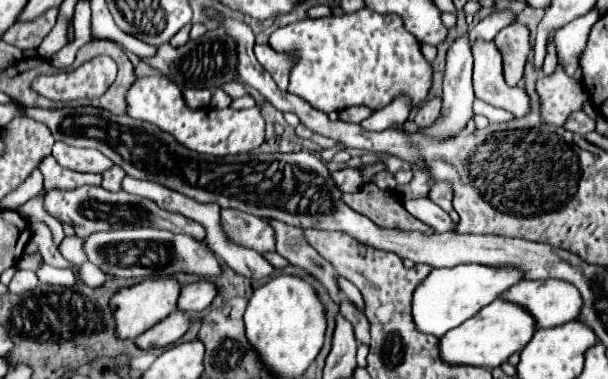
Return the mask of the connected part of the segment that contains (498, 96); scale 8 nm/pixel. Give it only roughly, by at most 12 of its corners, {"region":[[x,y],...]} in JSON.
{"region":[[493,42],[473,46],[475,96],[517,118],[531,112],[525,88],[503,80]]}

